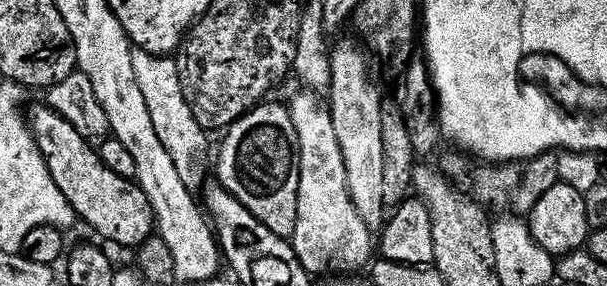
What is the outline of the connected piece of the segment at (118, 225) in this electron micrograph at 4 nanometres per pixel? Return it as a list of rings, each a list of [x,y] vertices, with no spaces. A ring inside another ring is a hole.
[[[42,105],[28,113],[30,132],[46,157],[46,166],[56,187],[60,187],[64,198],[74,208],[75,218],[82,220],[83,217],[104,240],[114,245],[137,247],[155,236],[154,208],[137,180],[112,172],[103,163],[101,152],[95,146],[93,149],[90,146],[93,144],[81,137],[72,123],[65,121],[55,109]]]

